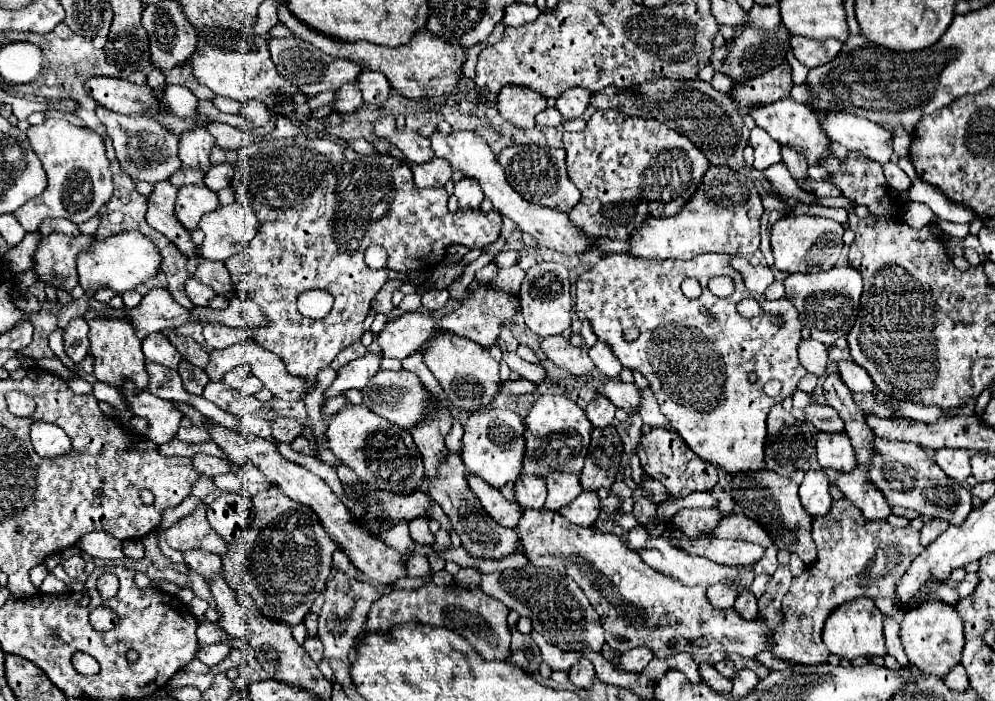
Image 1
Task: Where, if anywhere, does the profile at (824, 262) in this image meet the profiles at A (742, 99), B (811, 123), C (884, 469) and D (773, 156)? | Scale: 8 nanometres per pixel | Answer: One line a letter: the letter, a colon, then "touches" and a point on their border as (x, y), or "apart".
A: apart
B: apart
C: apart
D: apart

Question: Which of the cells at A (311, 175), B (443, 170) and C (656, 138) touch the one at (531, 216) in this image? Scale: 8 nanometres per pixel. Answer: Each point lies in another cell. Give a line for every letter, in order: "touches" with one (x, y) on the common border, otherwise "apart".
A: touches (498, 211)
B: touches (446, 160)
C: touches (580, 228)

